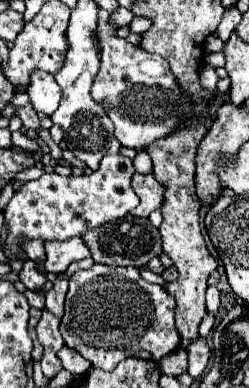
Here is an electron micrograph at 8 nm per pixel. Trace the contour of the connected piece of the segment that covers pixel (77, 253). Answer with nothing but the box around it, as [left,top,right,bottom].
[43,238,91,274]

